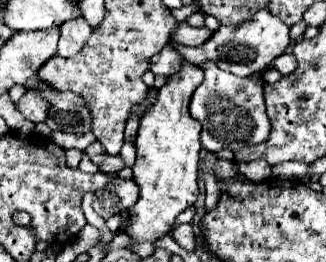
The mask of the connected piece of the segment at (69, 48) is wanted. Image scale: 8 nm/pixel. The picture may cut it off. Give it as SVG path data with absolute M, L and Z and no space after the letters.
M80 19L80 21L70 21L70 23L64 23L60 27L60 41L58 41L58 55L62 57L72 57L76 53L82 51L84 43L88 41L92 33L92 27Z

